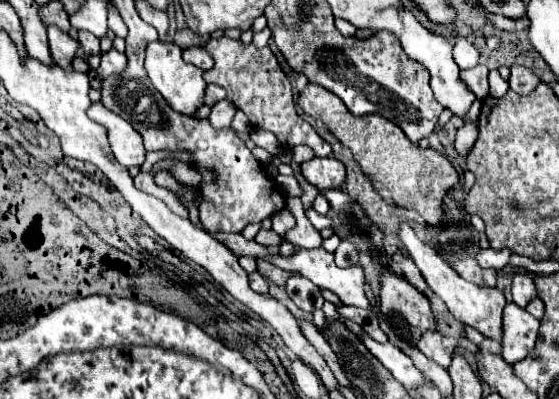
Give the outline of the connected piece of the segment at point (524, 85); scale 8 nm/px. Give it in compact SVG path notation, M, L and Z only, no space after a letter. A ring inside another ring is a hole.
M511 66L509 86L511 86L513 92L525 96L525 94L533 92L537 84L539 84L539 78L531 70L527 70L525 66Z

